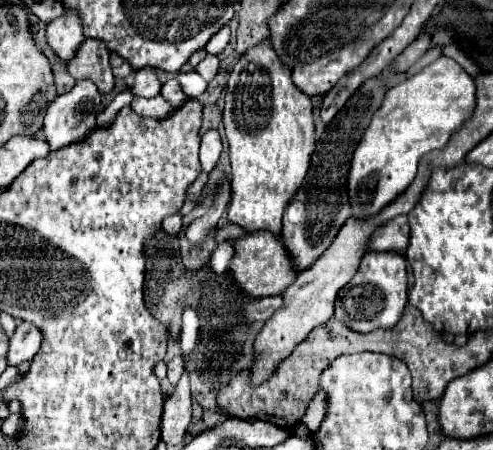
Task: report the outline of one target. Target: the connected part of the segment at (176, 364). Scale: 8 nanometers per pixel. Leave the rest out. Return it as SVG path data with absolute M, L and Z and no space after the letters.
M173 357L173 359L167 363L167 367L169 367L167 379L169 379L173 385L177 385L179 379L181 379L181 375L183 375L183 359L181 359L181 357Z

